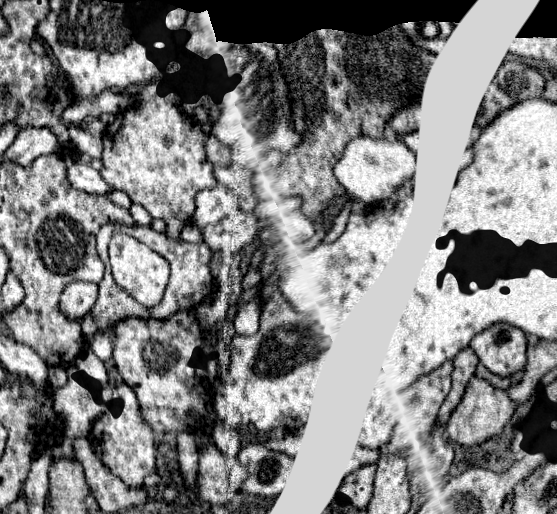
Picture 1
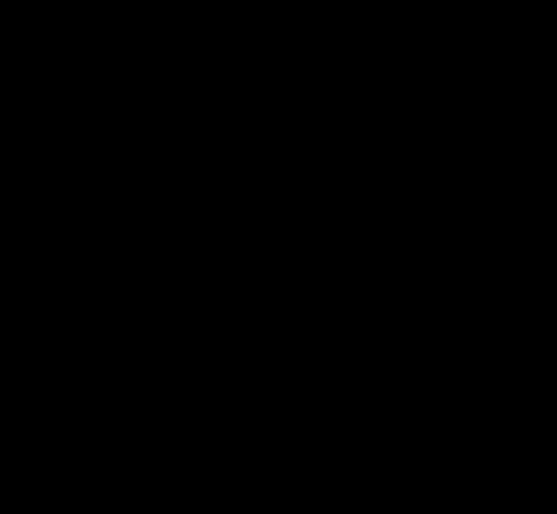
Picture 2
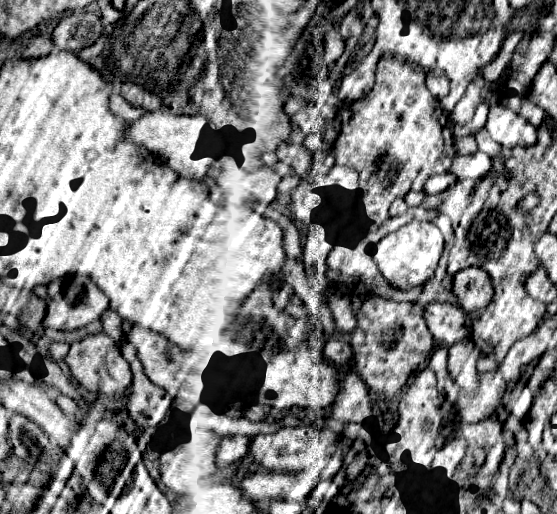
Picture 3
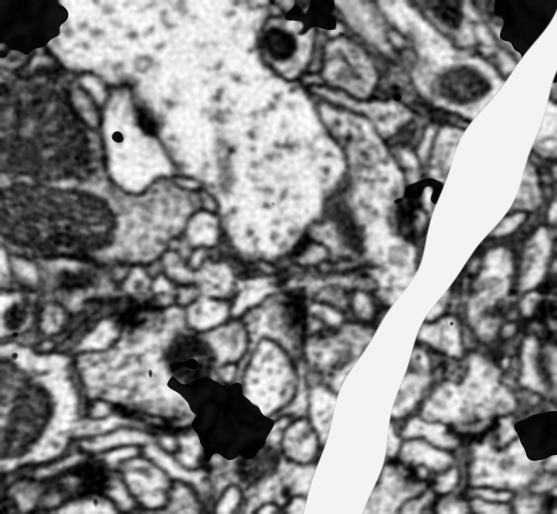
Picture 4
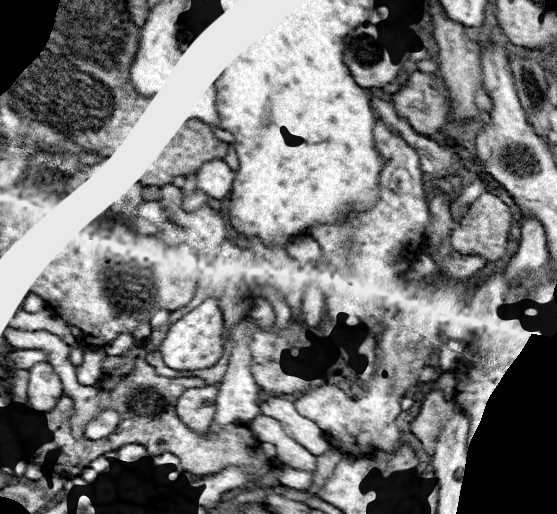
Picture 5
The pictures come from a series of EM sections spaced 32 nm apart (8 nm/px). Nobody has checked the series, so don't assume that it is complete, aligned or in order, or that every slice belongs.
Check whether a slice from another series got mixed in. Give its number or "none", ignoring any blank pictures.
none

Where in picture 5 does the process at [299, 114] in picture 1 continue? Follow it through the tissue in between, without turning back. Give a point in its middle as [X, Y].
[63, 41]

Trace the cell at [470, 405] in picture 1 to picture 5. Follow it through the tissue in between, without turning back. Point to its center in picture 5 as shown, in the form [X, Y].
[420, 105]

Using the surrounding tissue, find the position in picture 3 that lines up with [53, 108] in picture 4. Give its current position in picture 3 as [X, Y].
[139, 68]

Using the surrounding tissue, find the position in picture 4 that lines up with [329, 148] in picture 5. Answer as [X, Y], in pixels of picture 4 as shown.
[293, 153]

